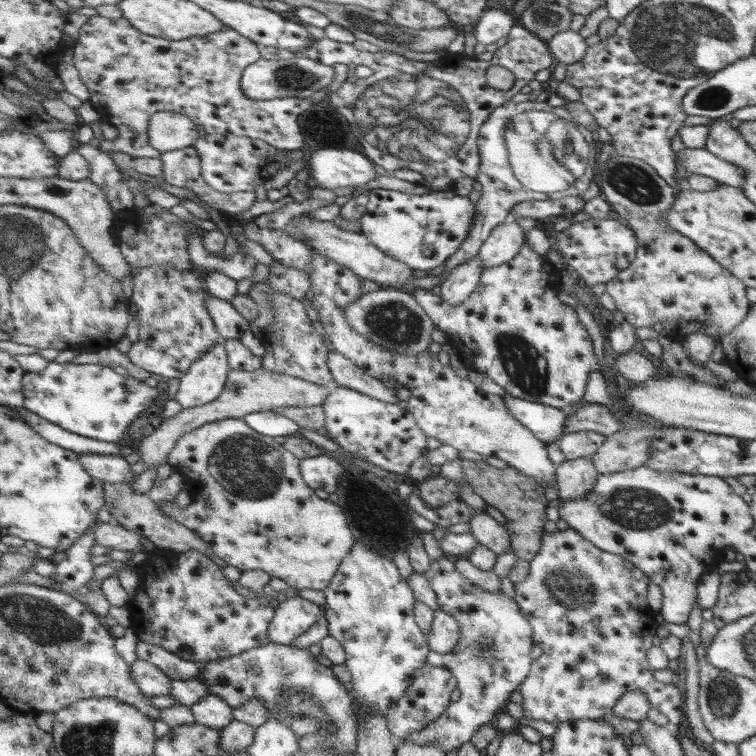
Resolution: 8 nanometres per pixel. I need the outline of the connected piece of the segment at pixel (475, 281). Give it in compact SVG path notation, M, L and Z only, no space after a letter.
M480 255L456 267L441 285L443 298L454 305L468 302L478 289L484 271L485 262Z

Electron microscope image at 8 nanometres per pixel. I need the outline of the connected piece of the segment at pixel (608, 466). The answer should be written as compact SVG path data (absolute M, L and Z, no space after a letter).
M653 422L652 428L644 430L620 430L614 434L606 435L603 446L591 456L592 462L598 474L610 474L611 472L622 472L641 467L651 457L653 444L650 442L654 435L654 428L658 423Z

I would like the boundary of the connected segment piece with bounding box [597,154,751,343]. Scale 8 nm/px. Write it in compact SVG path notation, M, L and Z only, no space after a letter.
M616 154L598 170L597 177L602 198L610 204L611 210L628 221L628 226L636 233L640 242L635 260L606 283L606 293L614 299L616 308L624 314L625 320L636 328L653 328L662 336L680 343L693 332L701 332L715 338L732 332L750 309L751 304L746 297L747 287L694 241L666 226L664 217L674 205L674 189L646 162Z

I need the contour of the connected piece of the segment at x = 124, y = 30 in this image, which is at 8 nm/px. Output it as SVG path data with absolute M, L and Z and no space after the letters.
M91 16L82 29L79 40L72 47L74 62L82 81L88 86L90 102L102 115L102 120L119 129L119 137L101 142L99 148L106 153L121 152L133 158L157 158L162 154L151 143L151 118L160 111L184 113L192 117L203 134L232 133L262 139L284 151L300 150L306 144L300 126L300 114L308 112L314 102L300 98L282 98L274 100L254 100L243 89L243 76L249 66L262 60L261 46L255 40L244 36L235 28L229 27L211 34L207 38L189 38L188 40L168 40L164 37L150 36L135 27L124 16L118 20L102 16Z

